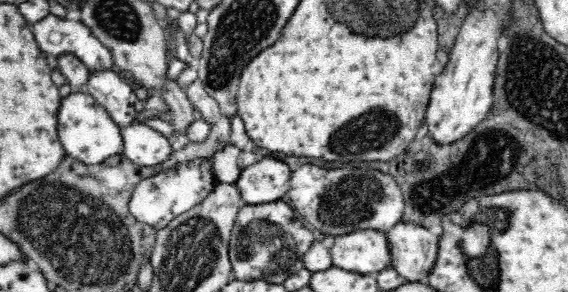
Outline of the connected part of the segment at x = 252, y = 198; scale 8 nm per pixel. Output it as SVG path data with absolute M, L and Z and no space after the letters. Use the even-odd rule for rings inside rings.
M261 158L242 170L235 185L247 205L275 203L291 189L293 168L281 160Z

